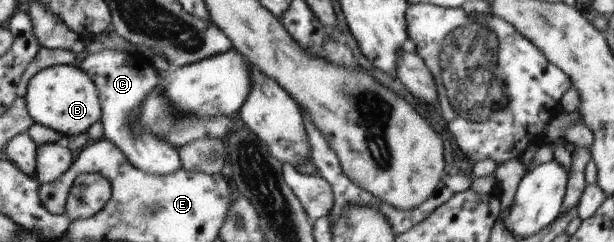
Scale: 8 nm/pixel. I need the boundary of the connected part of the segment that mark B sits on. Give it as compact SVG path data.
M58 65L44 69L31 80L25 98L27 111L35 123L43 124L66 137L89 133L102 119L98 86L84 72L83 66Z

